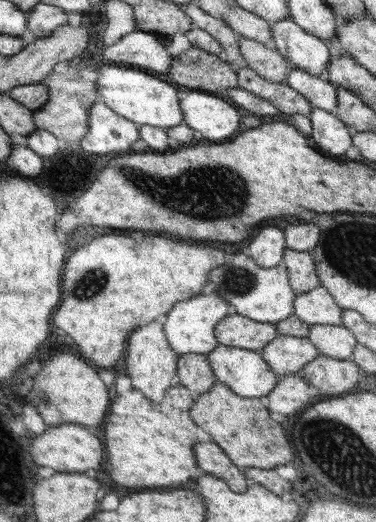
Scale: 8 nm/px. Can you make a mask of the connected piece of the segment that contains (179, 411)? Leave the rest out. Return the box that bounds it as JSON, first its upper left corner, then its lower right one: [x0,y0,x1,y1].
[104,384,211,489]

